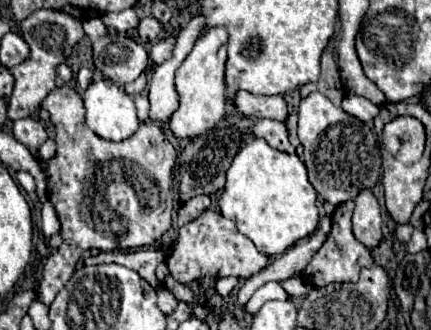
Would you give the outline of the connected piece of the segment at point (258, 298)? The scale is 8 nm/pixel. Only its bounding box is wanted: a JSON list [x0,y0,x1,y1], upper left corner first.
[244,282,290,314]

